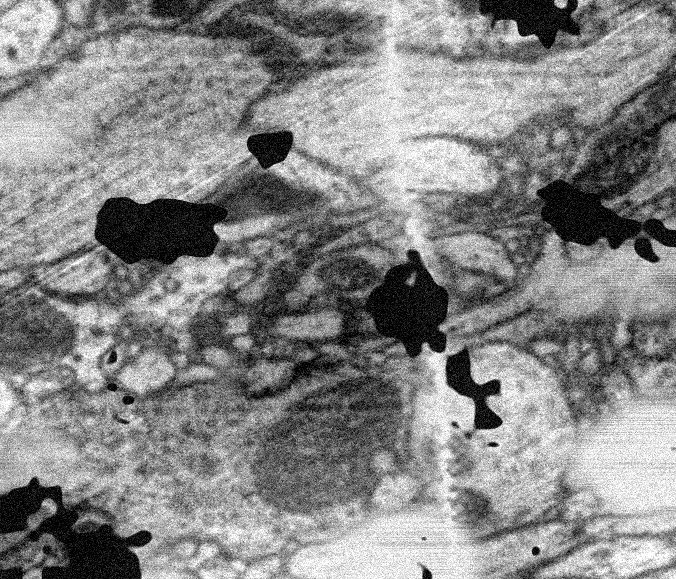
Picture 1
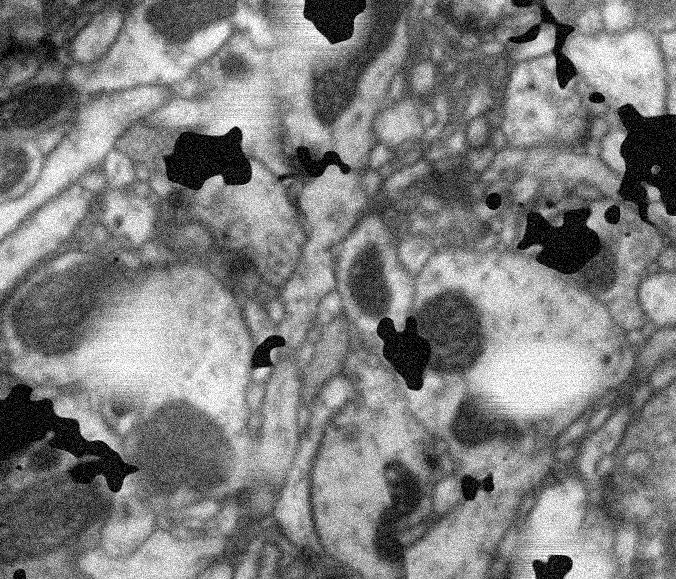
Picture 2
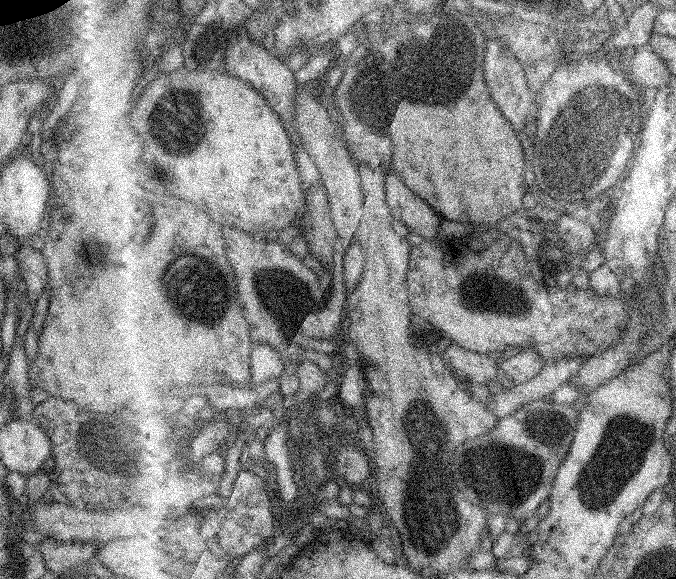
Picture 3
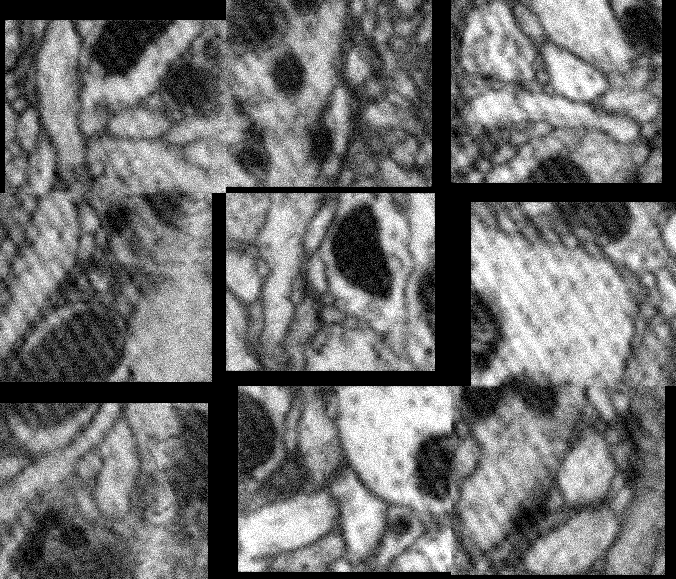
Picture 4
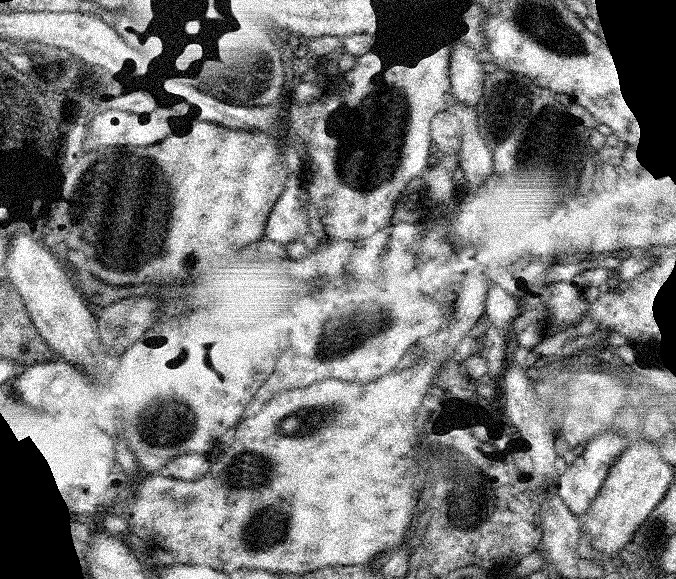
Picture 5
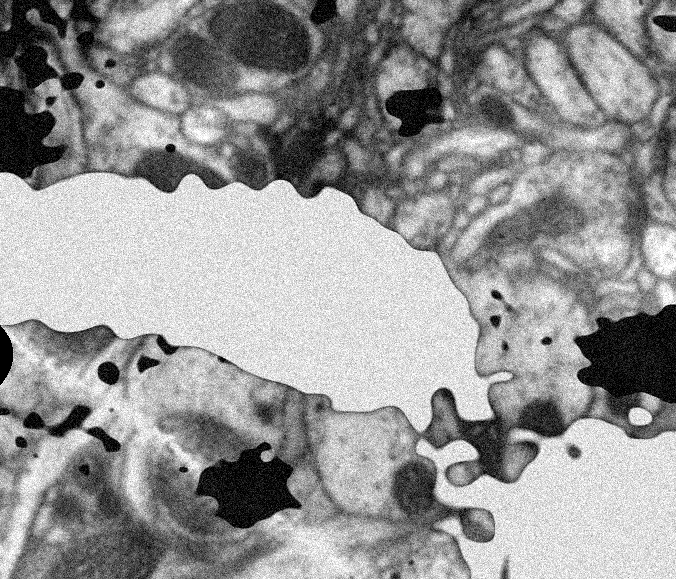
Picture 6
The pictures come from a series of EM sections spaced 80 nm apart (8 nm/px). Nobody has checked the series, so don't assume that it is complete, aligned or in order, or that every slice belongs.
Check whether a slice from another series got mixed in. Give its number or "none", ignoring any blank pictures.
1

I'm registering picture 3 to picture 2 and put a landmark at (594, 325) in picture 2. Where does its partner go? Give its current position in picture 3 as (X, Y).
(75, 391)

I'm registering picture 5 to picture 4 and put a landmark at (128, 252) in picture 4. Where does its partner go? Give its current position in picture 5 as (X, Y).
(310, 103)

